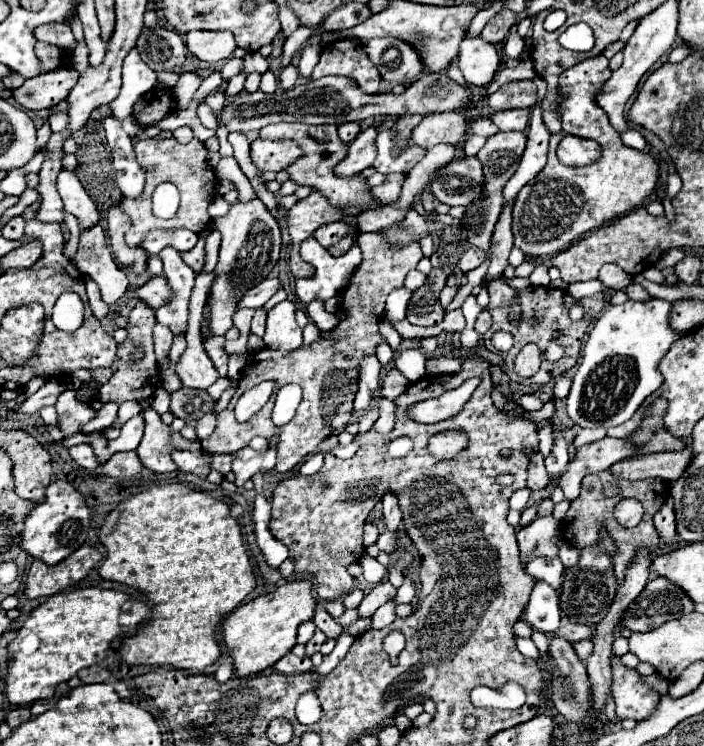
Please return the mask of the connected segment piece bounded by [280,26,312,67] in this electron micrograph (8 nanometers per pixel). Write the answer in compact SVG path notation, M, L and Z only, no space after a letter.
M299 26L291 36L286 38L283 44L282 63L280 67L286 67L296 52L300 50L309 40L312 35L310 28L306 26Z

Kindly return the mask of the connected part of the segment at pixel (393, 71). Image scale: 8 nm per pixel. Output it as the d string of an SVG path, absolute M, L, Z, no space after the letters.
M370 39L366 45L366 55L370 57L370 61L378 67L380 75L384 81L396 81L396 83L404 83L408 81L416 81L422 75L422 63L418 63L418 53L412 47L406 47L406 43L402 43L400 39Z

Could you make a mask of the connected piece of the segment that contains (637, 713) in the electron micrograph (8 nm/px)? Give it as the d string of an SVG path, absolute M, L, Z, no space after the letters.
M612 657L612 697L616 701L616 715L624 719L646 719L658 705L658 691L642 681L636 669L628 669L618 657Z

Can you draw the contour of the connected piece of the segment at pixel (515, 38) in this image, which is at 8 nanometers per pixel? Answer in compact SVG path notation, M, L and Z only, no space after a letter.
M512 27L510 35L508 35L508 41L504 45L504 51L506 51L506 55L510 59L520 59L520 55L522 55L520 51L524 51L524 39L516 33L516 27Z

